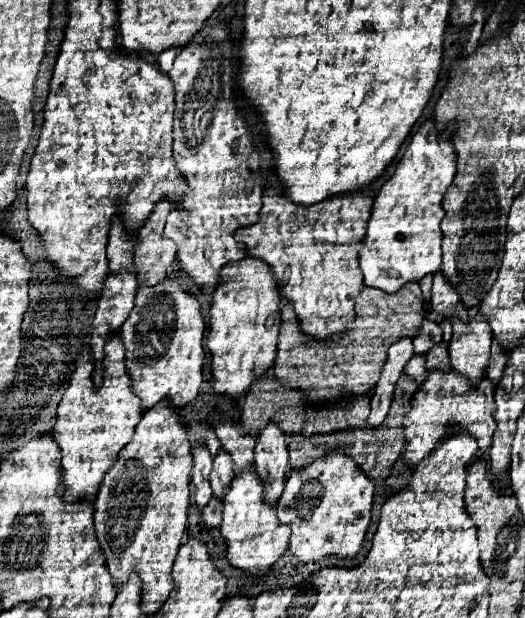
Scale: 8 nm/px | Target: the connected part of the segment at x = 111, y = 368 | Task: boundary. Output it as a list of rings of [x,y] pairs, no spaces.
[[[119,334],[109,336],[105,344],[103,364],[105,364],[103,384],[95,386],[91,378],[93,364],[77,358],[69,386],[57,408],[59,420],[55,422],[53,438],[63,454],[61,468],[63,468],[67,502],[75,502],[79,498],[91,498],[97,494],[105,470],[109,470],[109,464],[115,462],[119,450],[127,442],[131,442],[133,430],[143,414],[141,398],[133,392],[131,378],[125,368],[125,344],[119,338]]]

